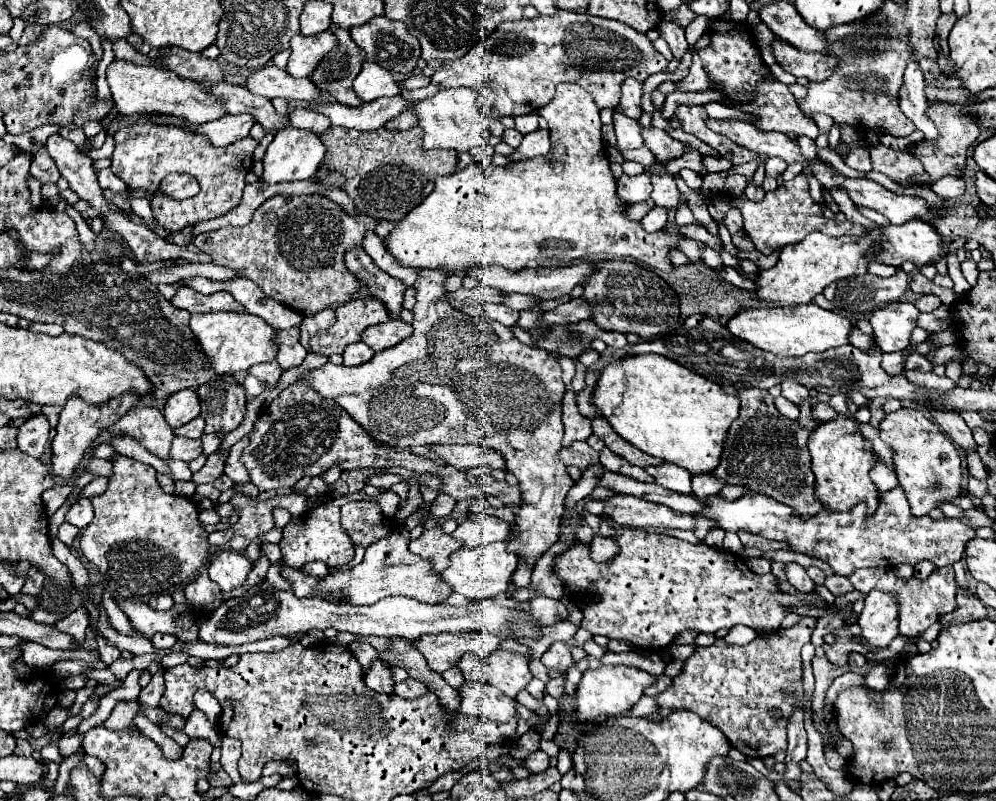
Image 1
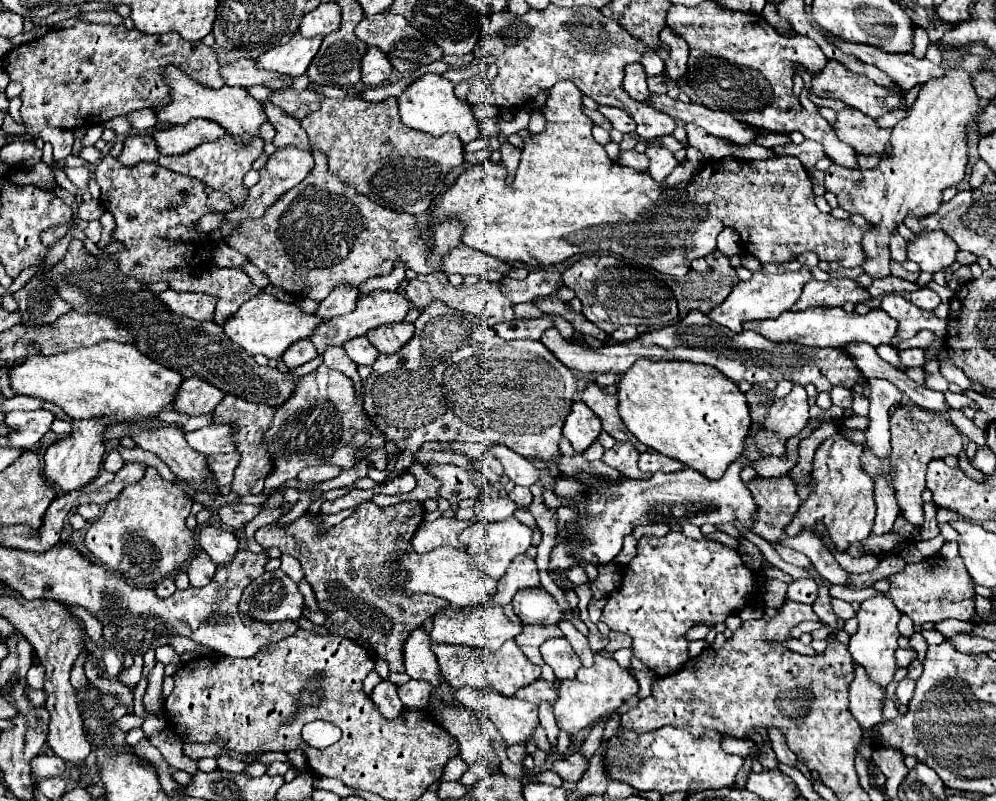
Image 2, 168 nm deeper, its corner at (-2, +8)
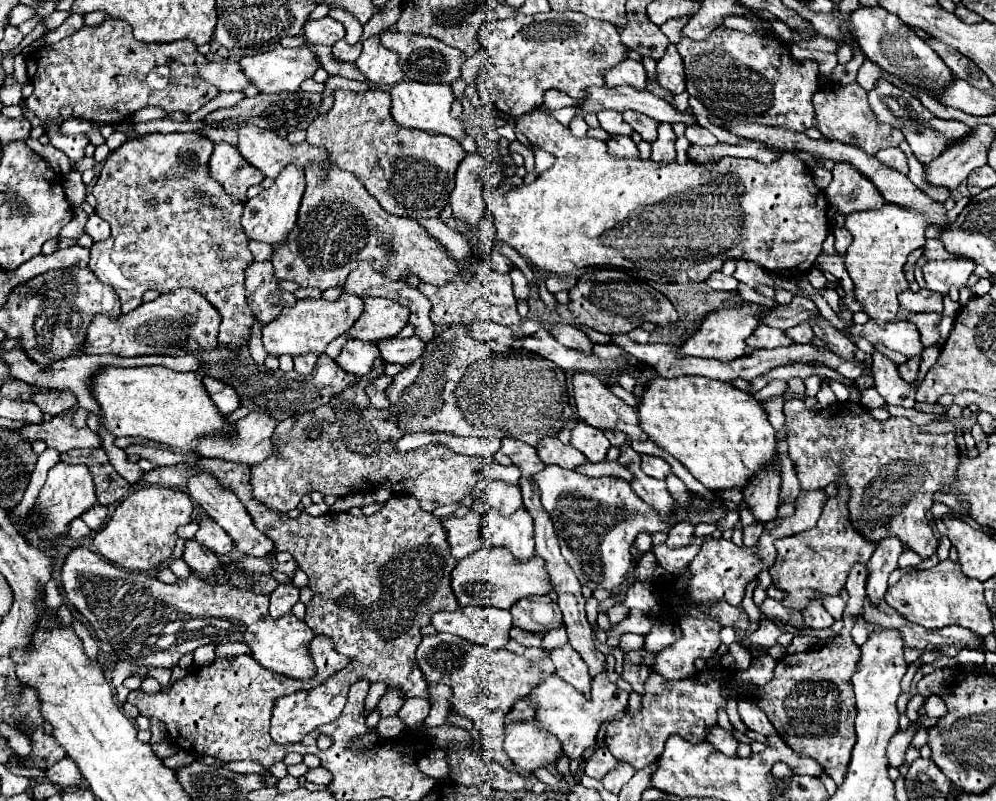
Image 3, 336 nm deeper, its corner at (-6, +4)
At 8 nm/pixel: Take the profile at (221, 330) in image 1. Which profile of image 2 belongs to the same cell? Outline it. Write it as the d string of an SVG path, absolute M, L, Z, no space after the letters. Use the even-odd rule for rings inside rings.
M259 293L253 299L249 299L237 311L237 315L227 319L223 329L225 329L225 335L237 345L241 345L249 355L263 353L267 359L279 359L291 347L291 343L309 339L313 331L317 329L317 325L321 323L323 319L317 319L315 313L301 311L295 303L285 303L285 301L275 299L273 295Z

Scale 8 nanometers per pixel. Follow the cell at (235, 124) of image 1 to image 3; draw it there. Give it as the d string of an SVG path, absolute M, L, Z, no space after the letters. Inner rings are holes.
M149 133L115 149L107 157L101 175L91 189L97 199L95 213L111 223L111 235L107 241L91 247L89 269L101 283L117 291L123 313L137 309L147 289L157 289L159 293L181 287L195 289L213 303L221 315L219 343L245 345L255 323L245 297L245 267L253 257L247 249L249 239L239 223L243 201L227 195L225 189L207 175L207 157L211 151L211 139L197 133Z

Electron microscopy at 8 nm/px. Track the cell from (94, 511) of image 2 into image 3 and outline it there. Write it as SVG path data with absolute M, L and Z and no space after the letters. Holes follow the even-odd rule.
M95 505L95 507L91 507L89 511L85 511L85 513L81 515L81 519L91 527L91 531L101 529L105 517L107 517L107 507L103 507L103 505Z

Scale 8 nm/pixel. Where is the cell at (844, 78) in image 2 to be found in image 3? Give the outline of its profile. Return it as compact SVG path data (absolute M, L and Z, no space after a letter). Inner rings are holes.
M879 79L875 83L875 87L871 91L867 91L867 99L869 99L871 111L875 113L875 117L881 123L889 123L905 135L909 147L913 149L915 157L923 165L931 163L937 155L941 155L941 151L945 149L945 143L949 143L949 139L957 139L957 135L961 135L961 131L969 131L969 127L961 121L945 121L945 119L935 117L931 111L927 111L921 105L921 101L917 97L909 95L905 89L901 89L899 85L893 85L887 79Z

